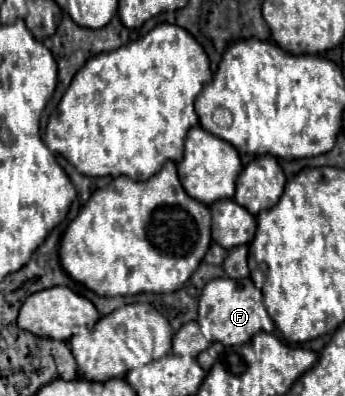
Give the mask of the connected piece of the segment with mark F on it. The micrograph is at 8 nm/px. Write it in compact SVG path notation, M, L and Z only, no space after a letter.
M215 278L201 292L197 322L201 326L201 332L213 342L221 342L225 346L243 344L245 340L251 340L259 330L271 330L271 326L265 324L265 318L267 310L263 306L261 290L255 288L251 278Z

